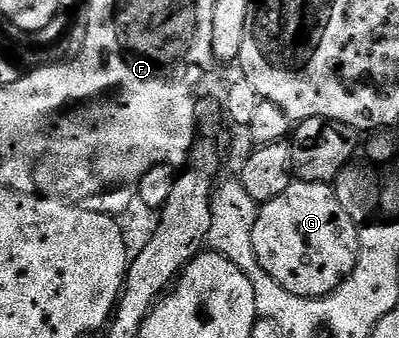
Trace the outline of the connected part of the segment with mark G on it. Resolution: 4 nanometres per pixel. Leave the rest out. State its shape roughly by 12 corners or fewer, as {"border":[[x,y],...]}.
{"border":[[292,182],[259,209],[253,248],[278,286],[332,294],[358,228],[331,183]]}

